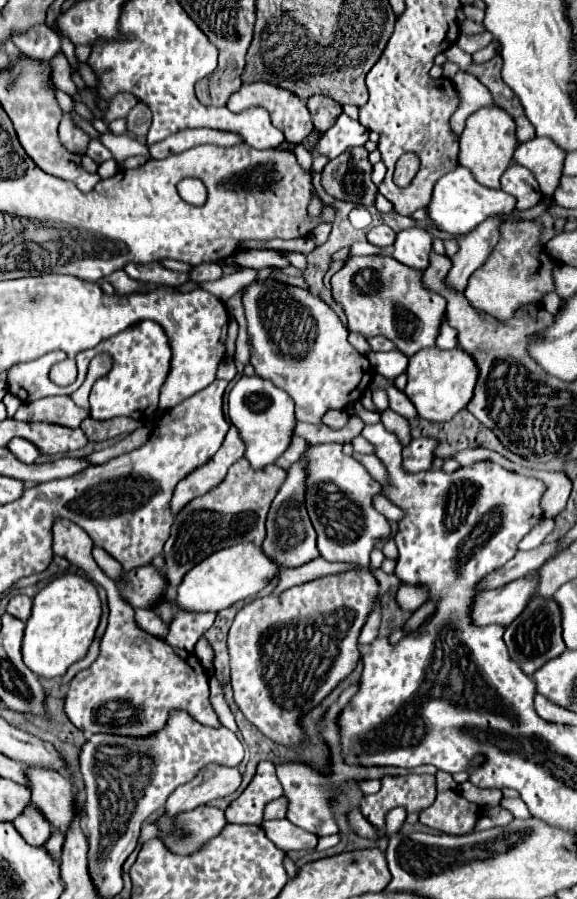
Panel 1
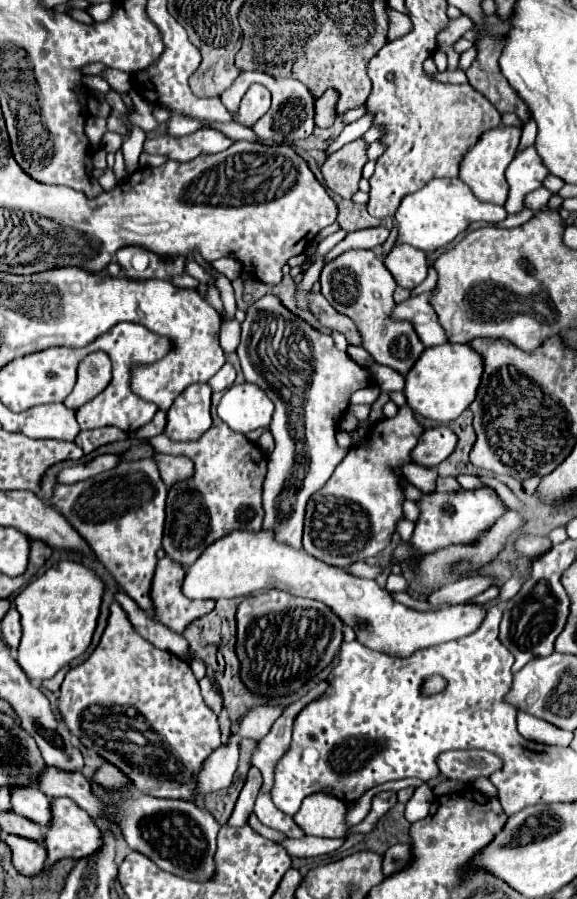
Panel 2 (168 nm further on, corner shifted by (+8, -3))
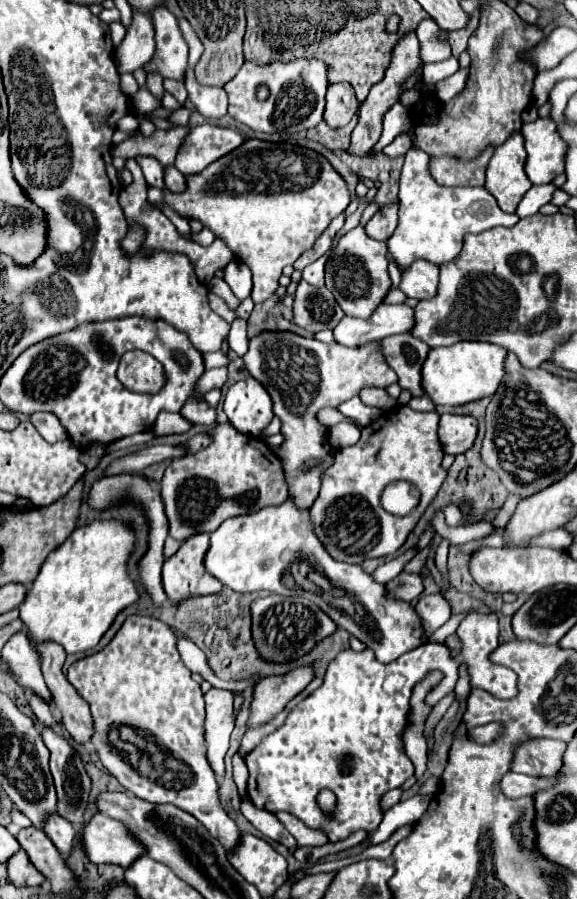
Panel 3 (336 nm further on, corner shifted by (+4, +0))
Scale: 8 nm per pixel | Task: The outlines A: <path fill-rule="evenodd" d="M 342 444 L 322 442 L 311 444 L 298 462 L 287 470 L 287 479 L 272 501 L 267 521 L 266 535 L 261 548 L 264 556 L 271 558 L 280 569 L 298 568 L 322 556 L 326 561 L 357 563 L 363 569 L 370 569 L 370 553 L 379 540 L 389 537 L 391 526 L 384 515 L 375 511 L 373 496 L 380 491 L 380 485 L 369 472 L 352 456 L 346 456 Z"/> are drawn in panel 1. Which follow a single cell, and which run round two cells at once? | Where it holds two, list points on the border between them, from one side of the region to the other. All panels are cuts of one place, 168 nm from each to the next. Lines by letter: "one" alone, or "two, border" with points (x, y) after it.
A: two, border (304, 453), (304, 506), (316, 535), (316, 545), (320, 555)

